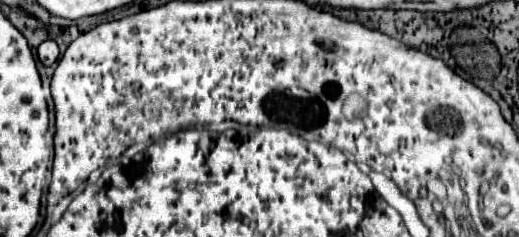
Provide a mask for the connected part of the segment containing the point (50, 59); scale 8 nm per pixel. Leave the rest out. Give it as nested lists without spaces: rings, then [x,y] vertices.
[[[52,39],[44,41],[44,43],[38,47],[38,59],[40,59],[42,65],[46,65],[46,67],[50,67],[52,63],[56,63],[58,55],[60,55],[58,45],[56,45],[56,41],[52,41]]]

